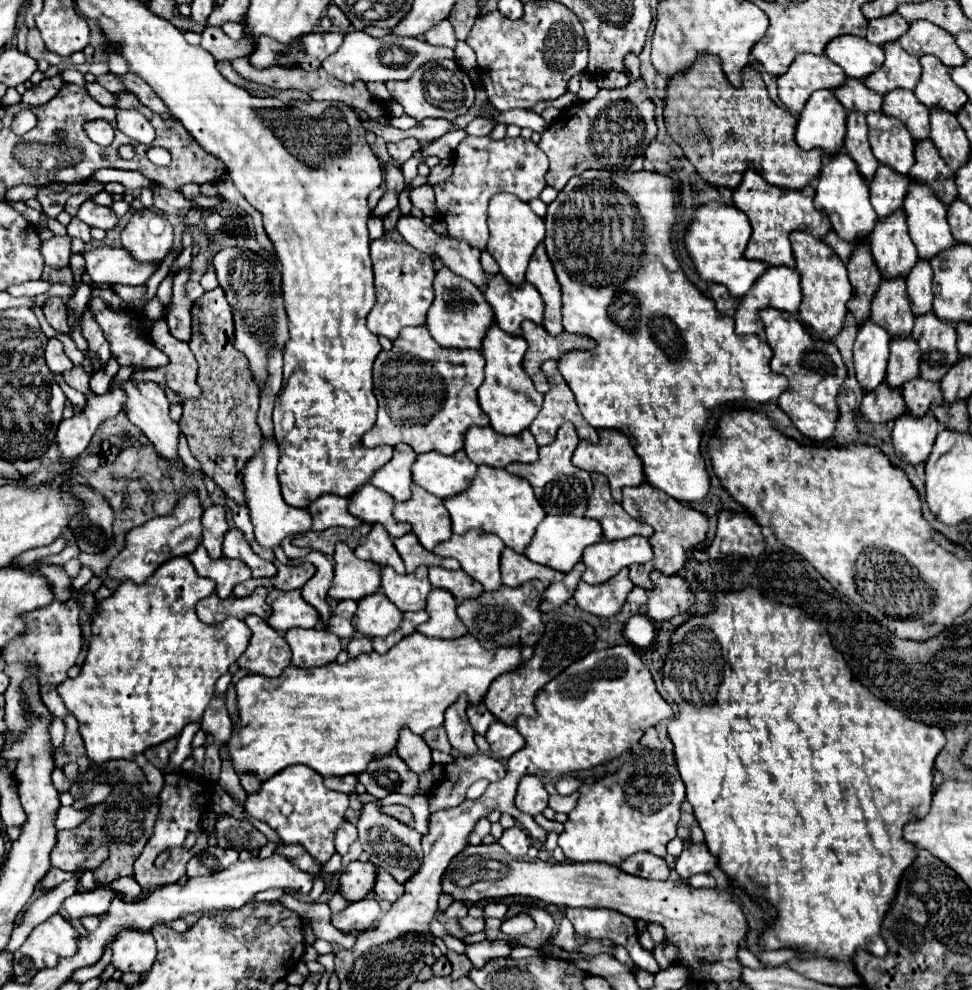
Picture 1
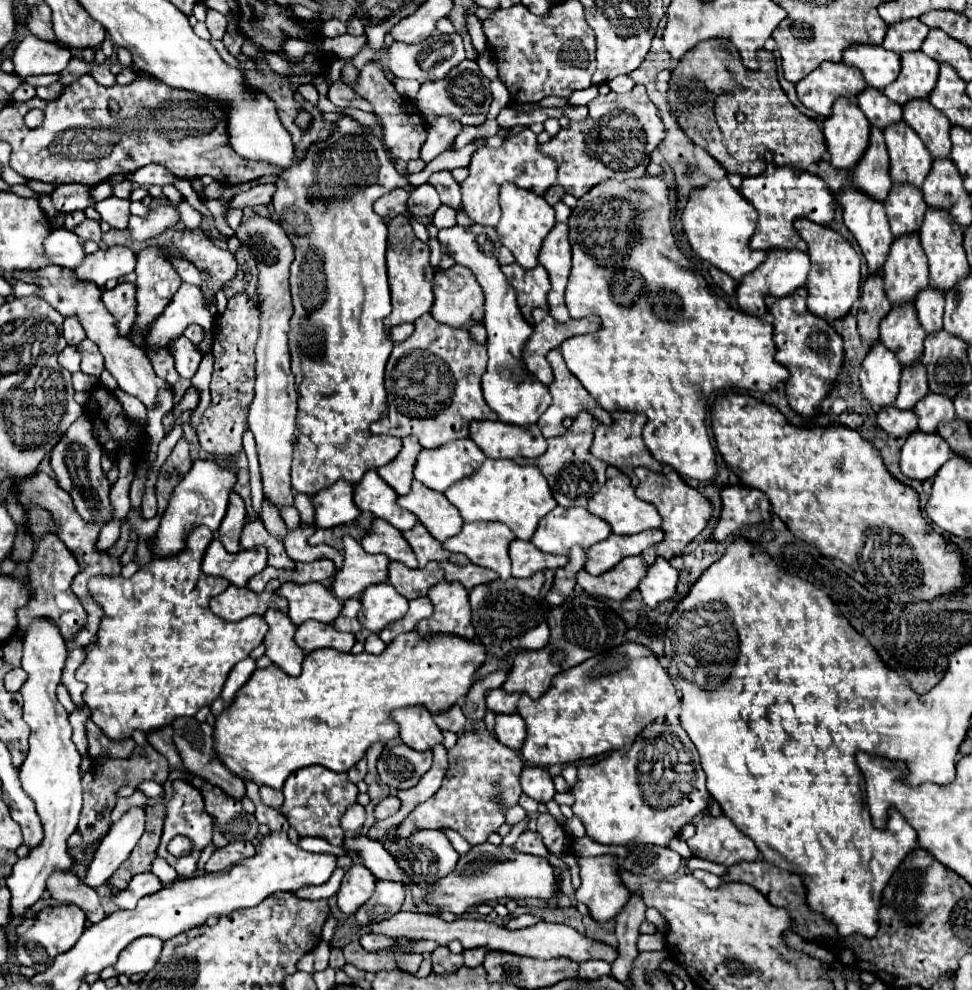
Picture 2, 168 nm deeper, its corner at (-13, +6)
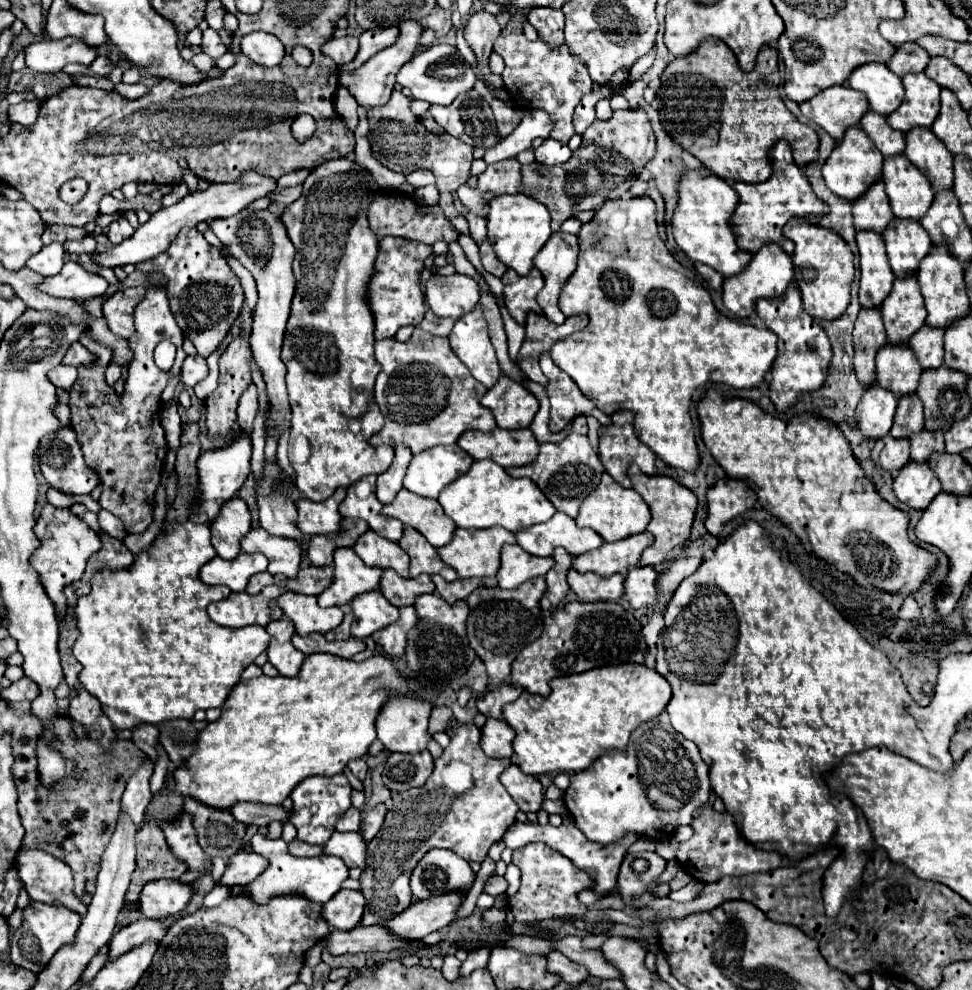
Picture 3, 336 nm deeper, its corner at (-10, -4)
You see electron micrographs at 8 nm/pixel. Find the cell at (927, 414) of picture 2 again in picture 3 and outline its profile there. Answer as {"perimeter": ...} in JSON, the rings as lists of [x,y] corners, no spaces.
{"perimeter":[[[922,430],[910,436],[910,458],[916,462],[928,460],[932,452],[944,452],[944,432],[942,430]]]}

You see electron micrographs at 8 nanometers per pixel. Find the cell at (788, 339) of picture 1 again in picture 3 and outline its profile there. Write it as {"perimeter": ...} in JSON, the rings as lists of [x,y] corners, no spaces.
{"perimeter":[[[796,284],[774,300],[758,300],[756,312],[764,320],[766,328],[778,336],[778,356],[772,364],[772,382],[770,382],[770,400],[778,412],[788,410],[800,398],[800,394],[816,392],[828,374],[828,362],[832,360],[832,350],[826,332],[812,316],[806,314],[802,306],[802,296]]]}

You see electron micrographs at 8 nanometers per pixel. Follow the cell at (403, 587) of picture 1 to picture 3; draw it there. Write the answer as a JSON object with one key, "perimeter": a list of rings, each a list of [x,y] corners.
{"perimeter":[[[388,568],[382,574],[380,590],[390,604],[402,608],[402,606],[412,606],[418,596],[434,592],[436,586],[428,574],[422,574],[418,578],[400,578],[394,570]]]}

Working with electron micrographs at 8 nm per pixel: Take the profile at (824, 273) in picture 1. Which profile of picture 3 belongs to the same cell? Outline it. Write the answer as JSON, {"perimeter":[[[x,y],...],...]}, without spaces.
{"perimeter":[[[790,220],[784,226],[784,236],[796,244],[794,250],[794,282],[800,288],[804,310],[816,320],[836,320],[850,304],[850,286],[854,282],[854,256],[848,244],[832,230],[806,220]]]}

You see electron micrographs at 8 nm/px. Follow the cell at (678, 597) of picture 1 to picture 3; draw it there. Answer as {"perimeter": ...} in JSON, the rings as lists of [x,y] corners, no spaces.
{"perimeter":[[[650,566],[630,568],[626,576],[626,598],[632,608],[646,608],[658,604],[658,574]]]}

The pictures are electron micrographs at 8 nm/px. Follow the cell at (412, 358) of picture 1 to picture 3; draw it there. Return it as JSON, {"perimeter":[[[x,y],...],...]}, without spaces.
{"perimeter":[[[416,328],[408,342],[398,342],[394,338],[388,338],[388,340],[378,340],[374,348],[376,348],[376,360],[382,364],[382,372],[376,378],[376,404],[380,406],[380,412],[384,412],[386,416],[386,424],[380,430],[383,444],[396,446],[404,442],[412,450],[412,454],[420,454],[422,450],[440,444],[456,444],[460,434],[466,430],[492,432],[496,428],[494,414],[490,412],[490,408],[480,404],[480,398],[484,396],[486,388],[478,384],[474,376],[470,376],[470,370],[462,364],[462,360],[458,360],[446,338]]]}

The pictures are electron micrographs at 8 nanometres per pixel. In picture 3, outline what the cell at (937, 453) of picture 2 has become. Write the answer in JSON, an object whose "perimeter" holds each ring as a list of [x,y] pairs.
{"perimeter":[[[910,460],[904,468],[898,470],[894,480],[896,498],[918,510],[926,508],[940,490],[942,484],[928,462]]]}

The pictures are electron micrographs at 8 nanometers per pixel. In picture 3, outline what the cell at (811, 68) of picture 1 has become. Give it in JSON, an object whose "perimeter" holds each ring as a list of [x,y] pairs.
{"perimeter":[[[830,86],[826,90],[822,90],[818,96],[810,98],[808,102],[800,102],[800,110],[802,114],[816,122],[818,126],[822,126],[834,140],[842,140],[844,136],[844,130],[850,126],[850,124],[858,124],[862,114],[868,112],[868,100],[862,92],[854,90],[854,88],[848,88],[848,86]]]}

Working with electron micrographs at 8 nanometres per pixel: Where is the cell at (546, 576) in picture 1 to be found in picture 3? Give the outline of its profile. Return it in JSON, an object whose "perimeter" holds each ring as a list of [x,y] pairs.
{"perimeter":[[[506,544],[502,548],[502,566],[498,570],[498,586],[518,588],[526,580],[546,576],[554,566],[552,558],[536,558],[524,552],[518,544]]]}

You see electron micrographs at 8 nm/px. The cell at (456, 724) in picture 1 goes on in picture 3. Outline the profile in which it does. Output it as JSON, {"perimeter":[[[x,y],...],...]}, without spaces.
{"perimeter":[[[534,578],[524,582],[520,588],[504,590],[504,588],[478,588],[474,590],[466,602],[470,606],[466,634],[474,652],[482,658],[488,670],[488,686],[486,692],[504,684],[510,676],[512,662],[516,654],[526,646],[538,640],[542,634],[542,614],[540,614],[540,598],[546,590],[544,578]]]}

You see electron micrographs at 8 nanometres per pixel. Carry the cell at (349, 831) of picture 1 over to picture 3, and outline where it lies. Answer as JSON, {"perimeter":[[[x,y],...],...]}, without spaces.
{"perimeter":[[[350,808],[346,812],[346,816],[342,816],[342,820],[336,824],[338,832],[358,832],[360,830],[360,810]]]}

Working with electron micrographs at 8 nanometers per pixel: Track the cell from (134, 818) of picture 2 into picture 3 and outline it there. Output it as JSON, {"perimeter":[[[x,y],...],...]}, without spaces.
{"perimeter":[[[146,762],[146,768],[138,768],[138,772],[128,780],[126,790],[122,794],[122,814],[128,816],[136,826],[142,824],[144,810],[152,798],[152,792],[148,788],[152,770],[154,770],[152,762]]]}

